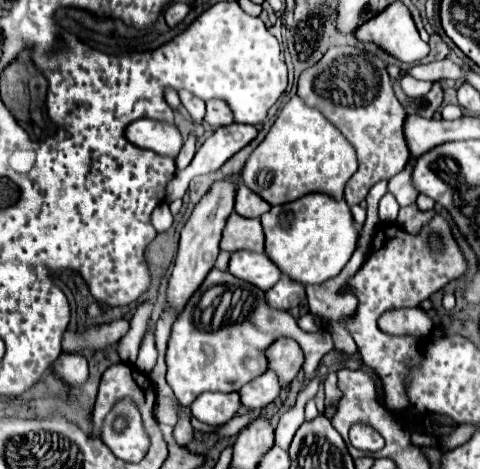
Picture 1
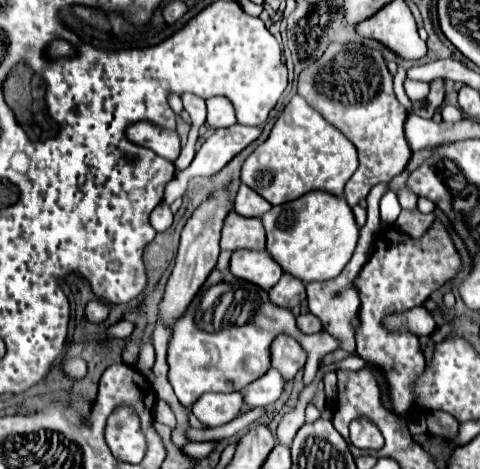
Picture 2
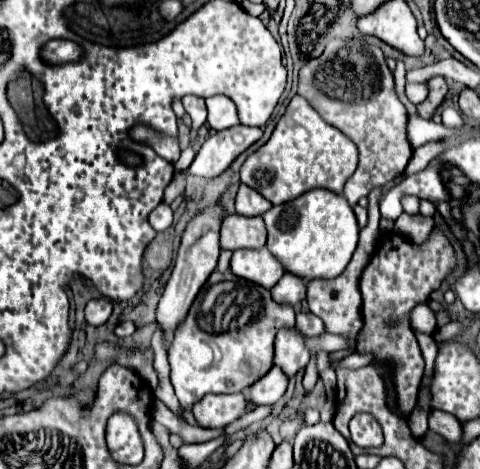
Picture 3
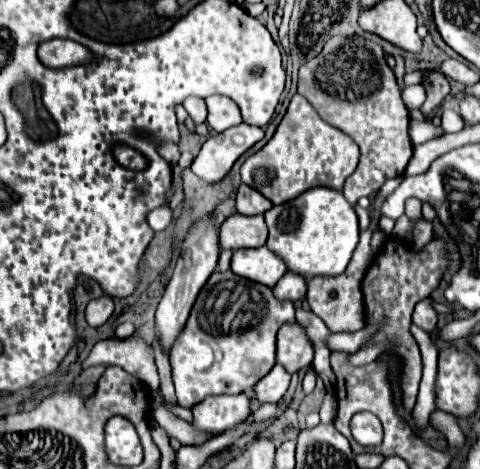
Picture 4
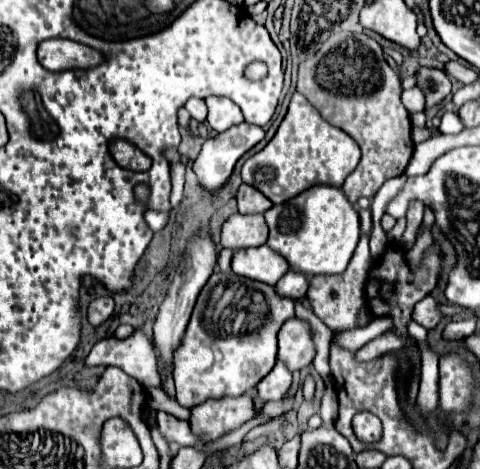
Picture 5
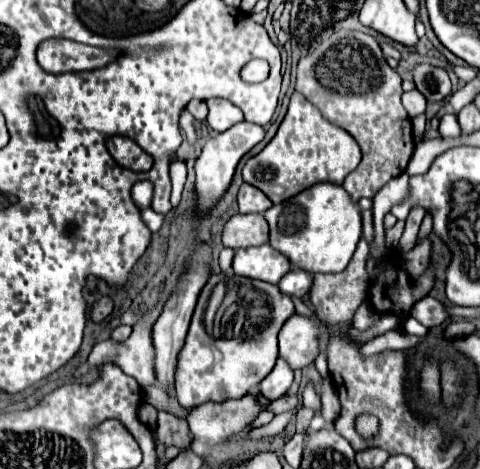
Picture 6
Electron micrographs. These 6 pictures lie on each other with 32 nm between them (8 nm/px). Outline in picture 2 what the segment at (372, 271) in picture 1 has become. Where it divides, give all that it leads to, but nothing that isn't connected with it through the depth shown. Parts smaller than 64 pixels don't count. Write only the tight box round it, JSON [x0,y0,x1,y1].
[356,220,460,414]

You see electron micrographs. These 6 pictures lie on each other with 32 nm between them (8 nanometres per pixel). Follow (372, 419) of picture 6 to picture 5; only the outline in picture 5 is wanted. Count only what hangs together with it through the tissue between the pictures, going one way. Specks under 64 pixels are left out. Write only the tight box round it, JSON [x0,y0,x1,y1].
[352,412,380,444]

